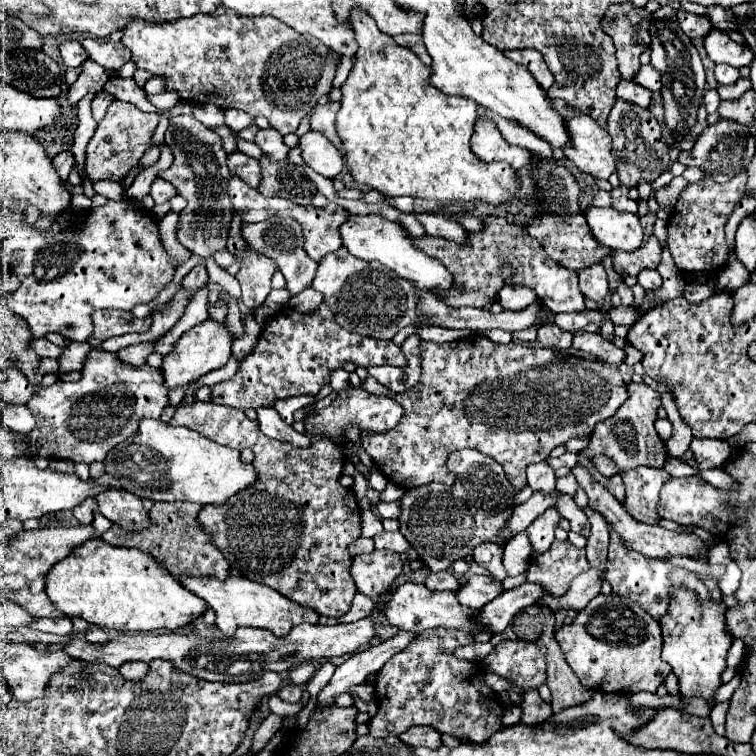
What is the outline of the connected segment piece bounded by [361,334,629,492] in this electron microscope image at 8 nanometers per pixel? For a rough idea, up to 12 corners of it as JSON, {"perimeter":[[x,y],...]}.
{"perimeter":[[485,336],[423,342],[405,410],[363,432],[401,488],[453,450],[525,470],[627,400],[617,366]]}

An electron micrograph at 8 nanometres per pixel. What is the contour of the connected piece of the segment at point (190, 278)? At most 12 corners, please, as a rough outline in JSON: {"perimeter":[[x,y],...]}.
{"perimeter":[[197,264],[183,280],[183,288],[199,290],[207,282],[205,264]]}

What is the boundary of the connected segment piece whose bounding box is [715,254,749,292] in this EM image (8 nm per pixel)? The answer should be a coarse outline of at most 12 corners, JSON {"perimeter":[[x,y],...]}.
{"perimeter":[[731,256],[715,290],[735,292],[749,282],[749,272]]}

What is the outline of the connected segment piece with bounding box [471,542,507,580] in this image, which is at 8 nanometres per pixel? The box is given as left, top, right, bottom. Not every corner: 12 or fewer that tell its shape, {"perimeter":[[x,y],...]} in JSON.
{"perimeter":[[485,542],[471,558],[489,570],[497,580],[507,578],[501,564],[503,550]]}

